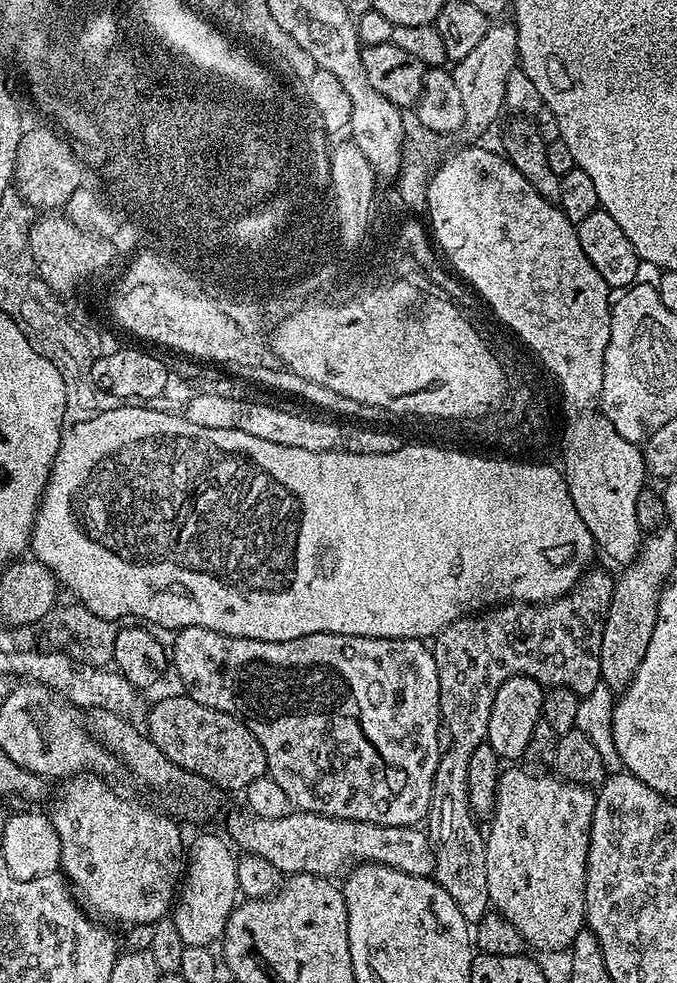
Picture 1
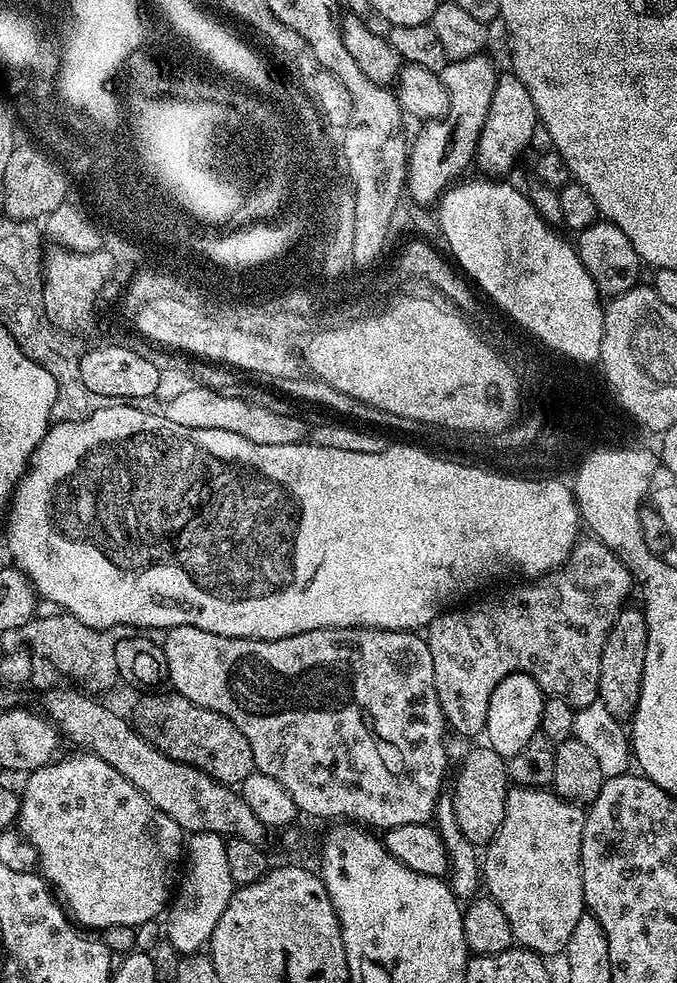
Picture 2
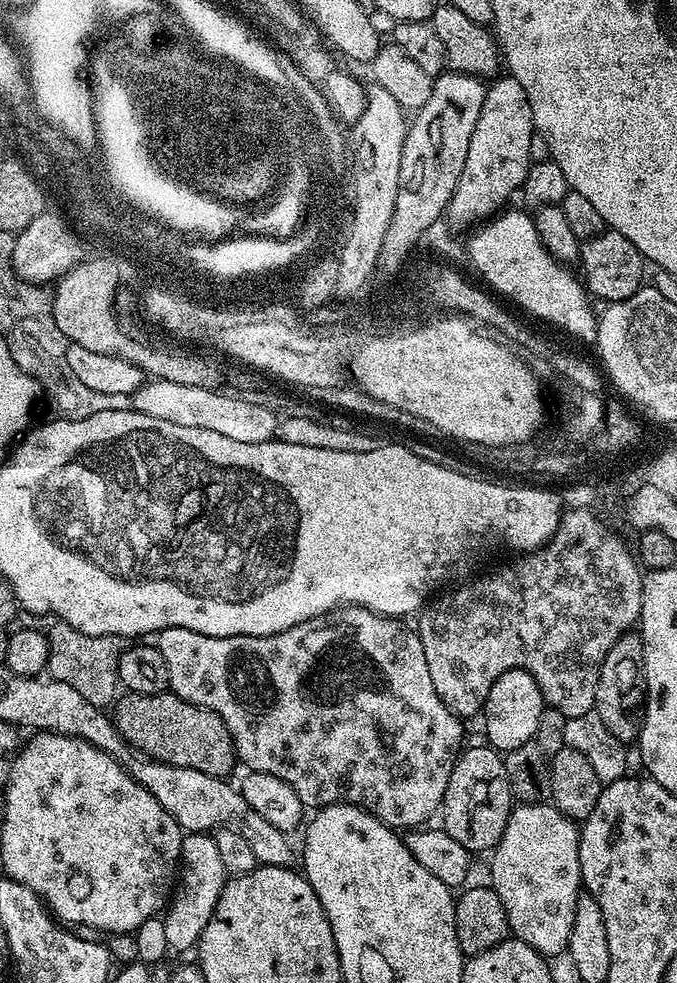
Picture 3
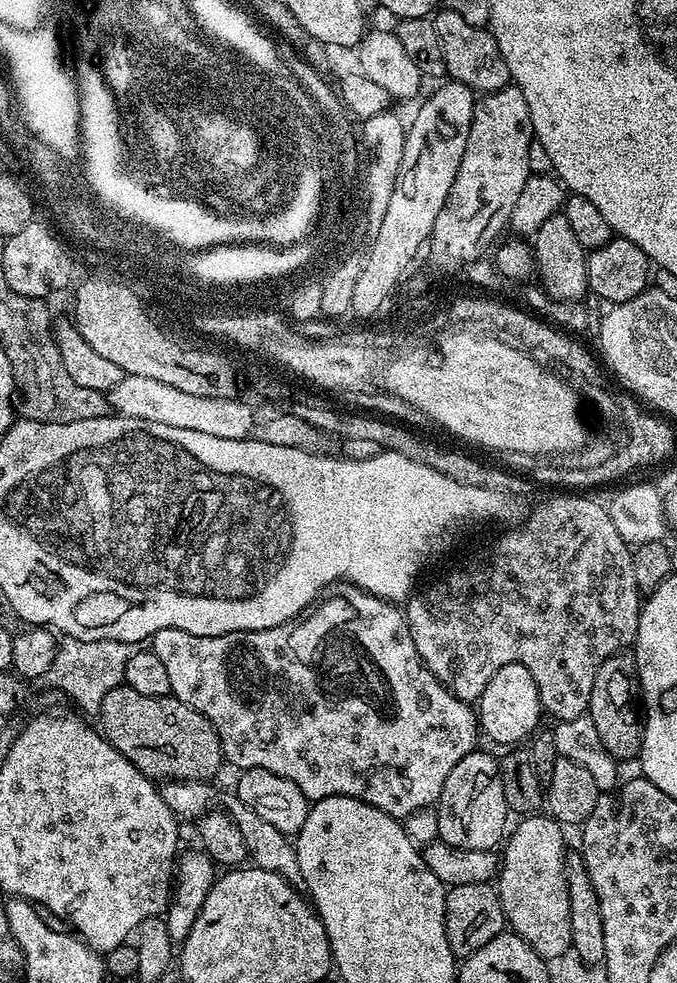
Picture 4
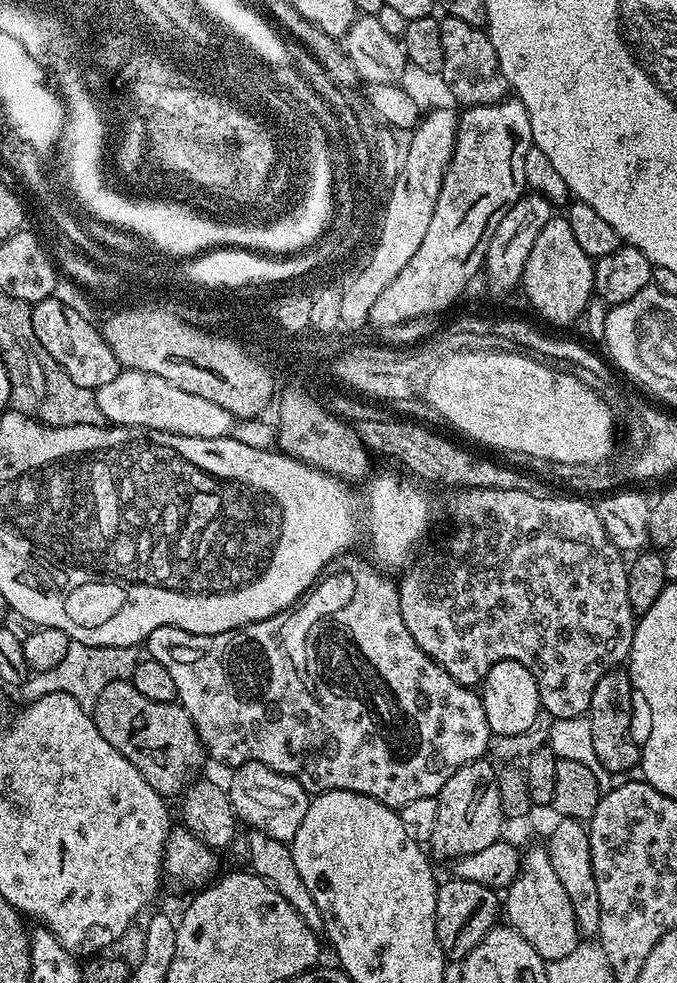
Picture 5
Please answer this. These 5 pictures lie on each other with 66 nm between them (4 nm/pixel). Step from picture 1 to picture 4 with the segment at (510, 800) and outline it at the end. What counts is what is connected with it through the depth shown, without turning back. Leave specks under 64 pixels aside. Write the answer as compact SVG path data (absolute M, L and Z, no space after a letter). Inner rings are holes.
M528 814L521 820L516 829L511 829L498 864L500 905L507 927L548 961L572 946L570 894L564 873L565 829L548 814Z

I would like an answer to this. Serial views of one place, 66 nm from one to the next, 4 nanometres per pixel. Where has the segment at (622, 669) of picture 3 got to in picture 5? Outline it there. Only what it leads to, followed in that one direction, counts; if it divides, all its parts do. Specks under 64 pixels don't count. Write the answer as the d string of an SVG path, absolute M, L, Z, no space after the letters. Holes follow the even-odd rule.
M624 670L607 672L594 686L594 698L590 698L586 717L593 734L594 753L599 767L611 774L628 772L640 762L642 748L638 740L636 744L632 737L632 700L634 701L632 679Z

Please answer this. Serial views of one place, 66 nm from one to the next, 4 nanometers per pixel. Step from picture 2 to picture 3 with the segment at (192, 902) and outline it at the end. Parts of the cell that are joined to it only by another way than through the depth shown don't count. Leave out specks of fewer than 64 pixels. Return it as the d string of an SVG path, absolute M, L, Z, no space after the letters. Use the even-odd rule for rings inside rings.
M208 832L187 833L180 841L178 883L162 916L166 942L173 953L175 951L191 953L195 949L202 930L206 928L206 922L210 922L214 914L225 883L226 873L222 866L222 858L218 855L215 837Z

